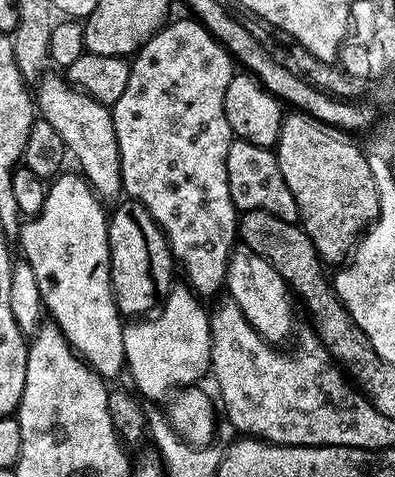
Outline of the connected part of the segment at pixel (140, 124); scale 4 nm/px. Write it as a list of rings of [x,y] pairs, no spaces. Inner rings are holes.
[[[199,20],[176,21],[165,24],[154,36],[140,48],[140,52],[131,58],[130,79],[126,79],[126,91],[118,98],[118,103],[110,106],[114,119],[114,135],[118,135],[118,155],[122,169],[122,193],[125,198],[142,203],[146,211],[158,223],[163,231],[168,245],[172,248],[172,256],[175,264],[184,272],[183,280],[189,289],[201,298],[209,299],[216,292],[225,288],[227,275],[227,263],[231,257],[234,246],[238,241],[238,210],[230,199],[230,183],[226,183],[226,151],[230,151],[230,143],[234,140],[232,128],[226,119],[226,87],[230,87],[230,79],[234,76],[234,62],[232,54],[200,24]]]

